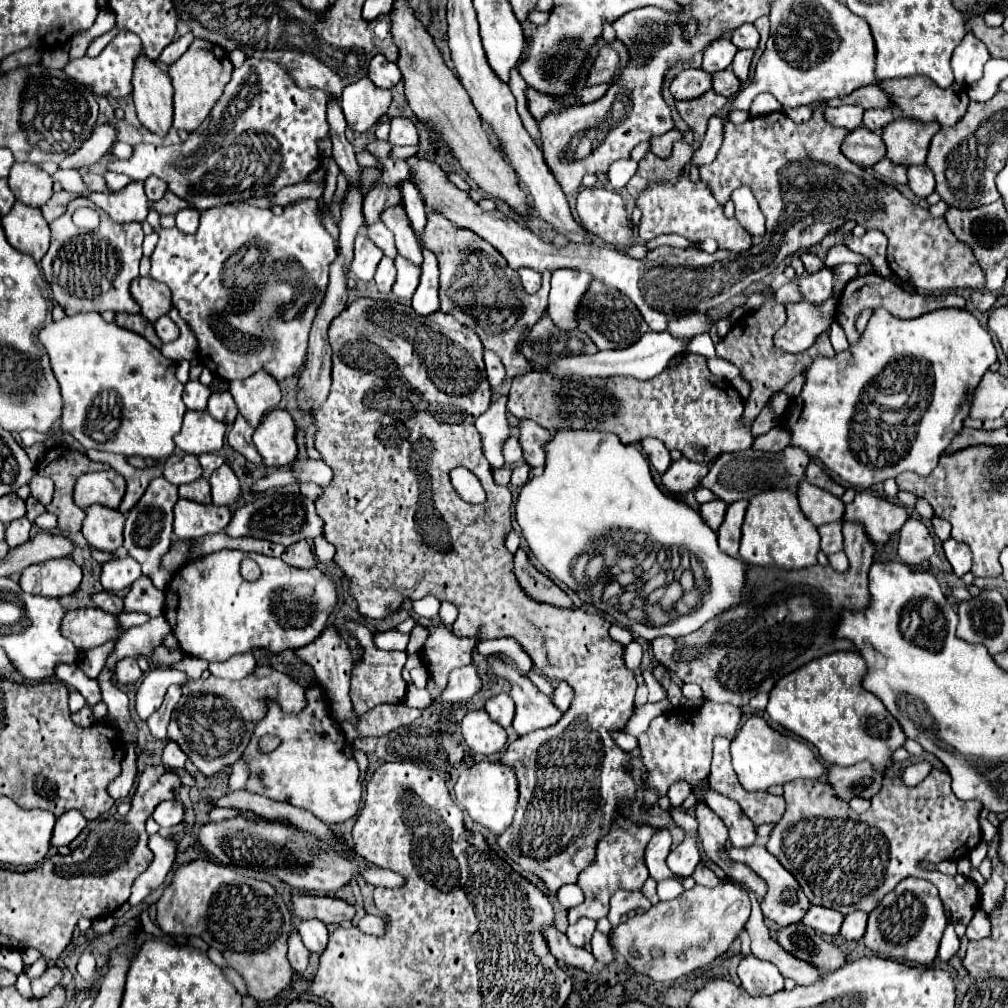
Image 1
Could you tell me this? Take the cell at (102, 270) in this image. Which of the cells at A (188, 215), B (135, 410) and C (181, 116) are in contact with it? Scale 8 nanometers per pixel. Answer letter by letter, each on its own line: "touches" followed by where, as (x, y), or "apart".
A: apart
B: touches (84, 312)
C: apart

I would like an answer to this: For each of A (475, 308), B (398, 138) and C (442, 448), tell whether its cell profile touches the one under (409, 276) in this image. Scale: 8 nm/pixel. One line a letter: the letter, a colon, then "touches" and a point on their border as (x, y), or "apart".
A: apart
B: apart
C: touches (403, 301)

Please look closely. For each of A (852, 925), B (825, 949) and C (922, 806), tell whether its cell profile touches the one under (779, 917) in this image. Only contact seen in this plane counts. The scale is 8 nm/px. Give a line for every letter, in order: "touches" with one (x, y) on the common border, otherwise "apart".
A: apart
B: touches (790, 924)
C: touches (789, 872)

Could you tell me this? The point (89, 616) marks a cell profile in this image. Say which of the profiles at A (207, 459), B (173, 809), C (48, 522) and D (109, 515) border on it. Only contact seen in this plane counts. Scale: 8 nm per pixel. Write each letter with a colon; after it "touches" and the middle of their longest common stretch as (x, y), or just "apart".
A: apart
B: apart
C: apart
D: apart

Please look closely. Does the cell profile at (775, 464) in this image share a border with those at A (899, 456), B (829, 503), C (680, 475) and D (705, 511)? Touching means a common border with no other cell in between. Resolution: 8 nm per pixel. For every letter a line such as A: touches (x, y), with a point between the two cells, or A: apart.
A: touches (802, 449)
B: touches (798, 484)
C: touches (704, 476)
D: touches (722, 500)

